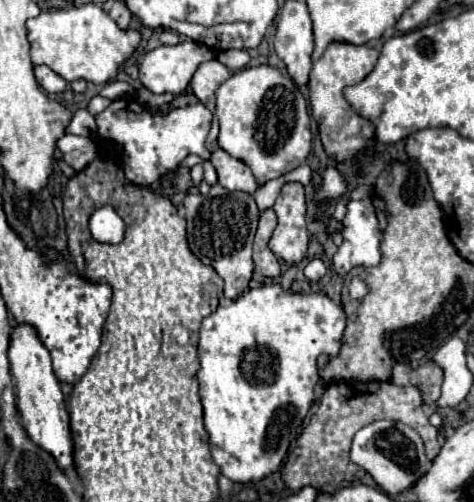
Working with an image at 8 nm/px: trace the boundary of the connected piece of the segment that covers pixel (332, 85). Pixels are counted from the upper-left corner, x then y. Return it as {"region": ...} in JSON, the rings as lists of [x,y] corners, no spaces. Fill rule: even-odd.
{"region":[[[332,41],[324,55],[314,61],[312,73],[310,73],[310,107],[312,107],[312,117],[318,123],[320,129],[320,139],[330,157],[336,161],[344,159],[356,159],[358,151],[364,149],[364,145],[374,137],[374,127],[368,119],[360,117],[350,103],[344,99],[344,87],[360,83],[376,65],[378,61],[378,51],[368,45],[352,45],[346,41]]]}

